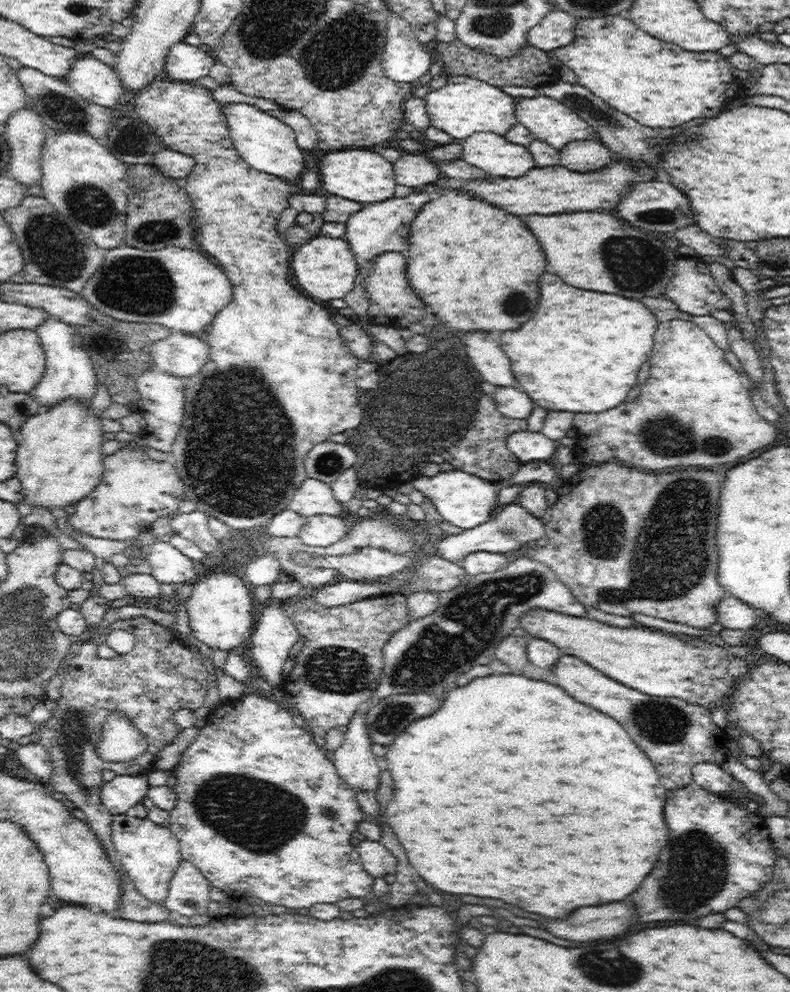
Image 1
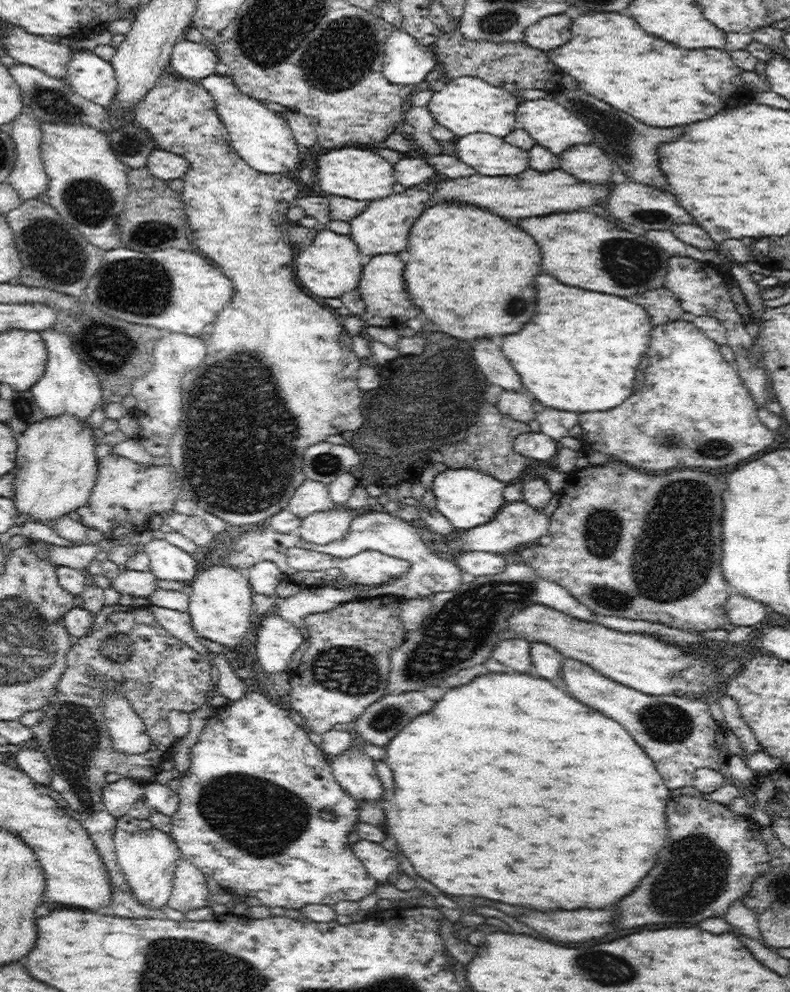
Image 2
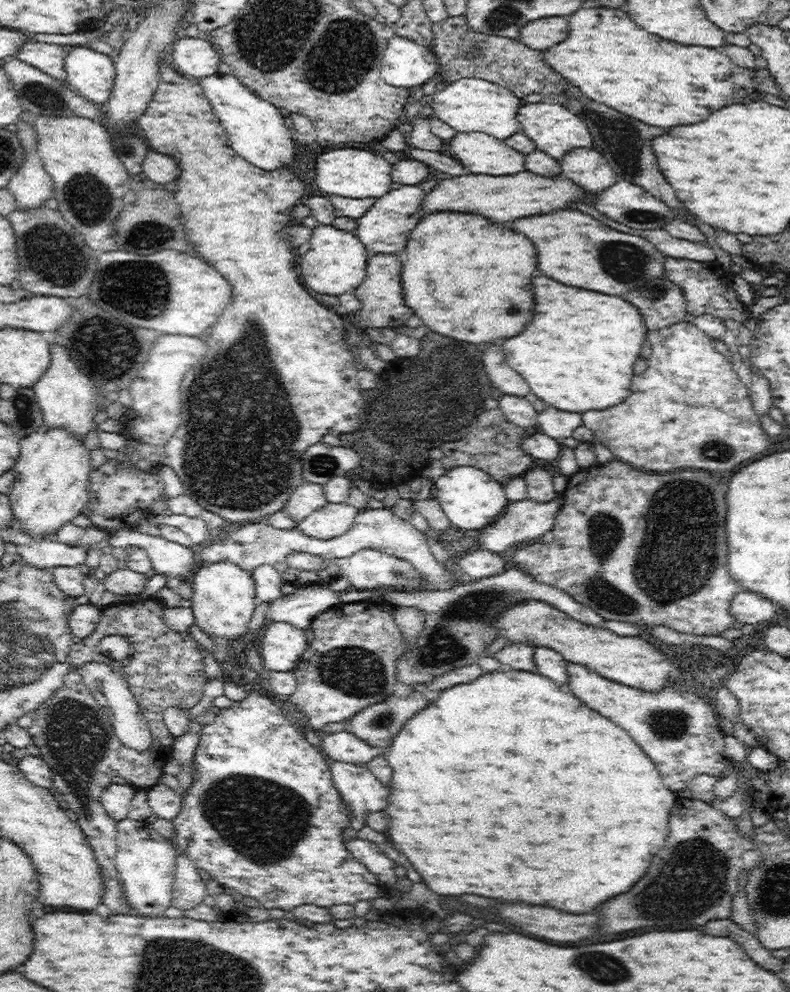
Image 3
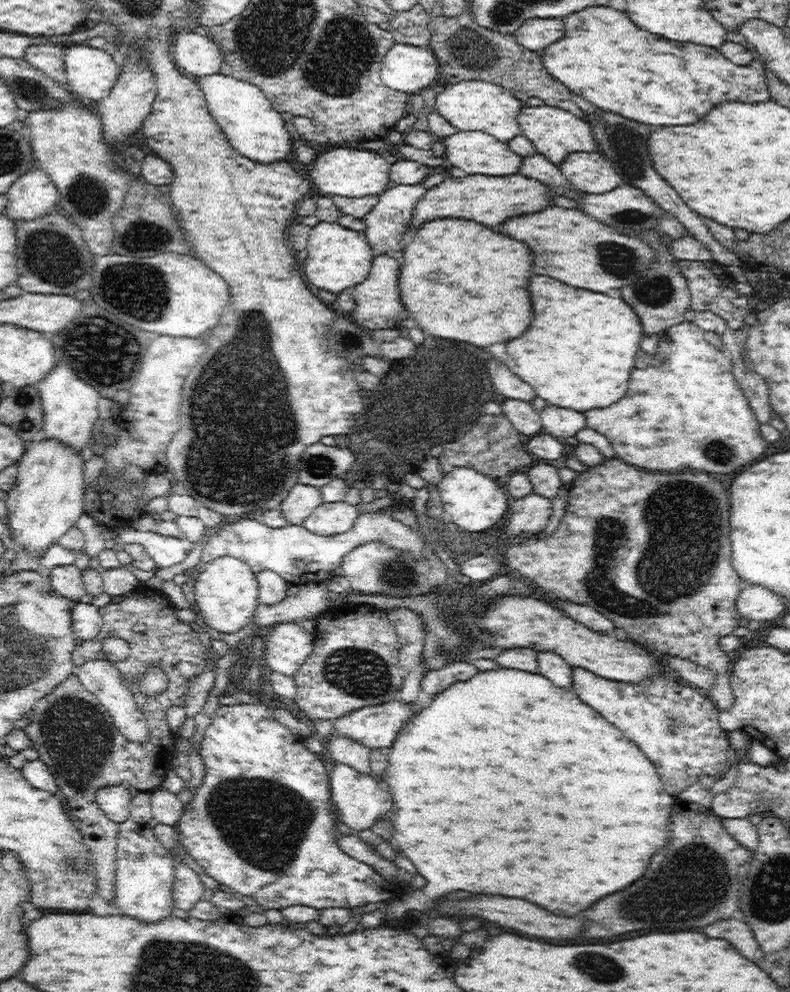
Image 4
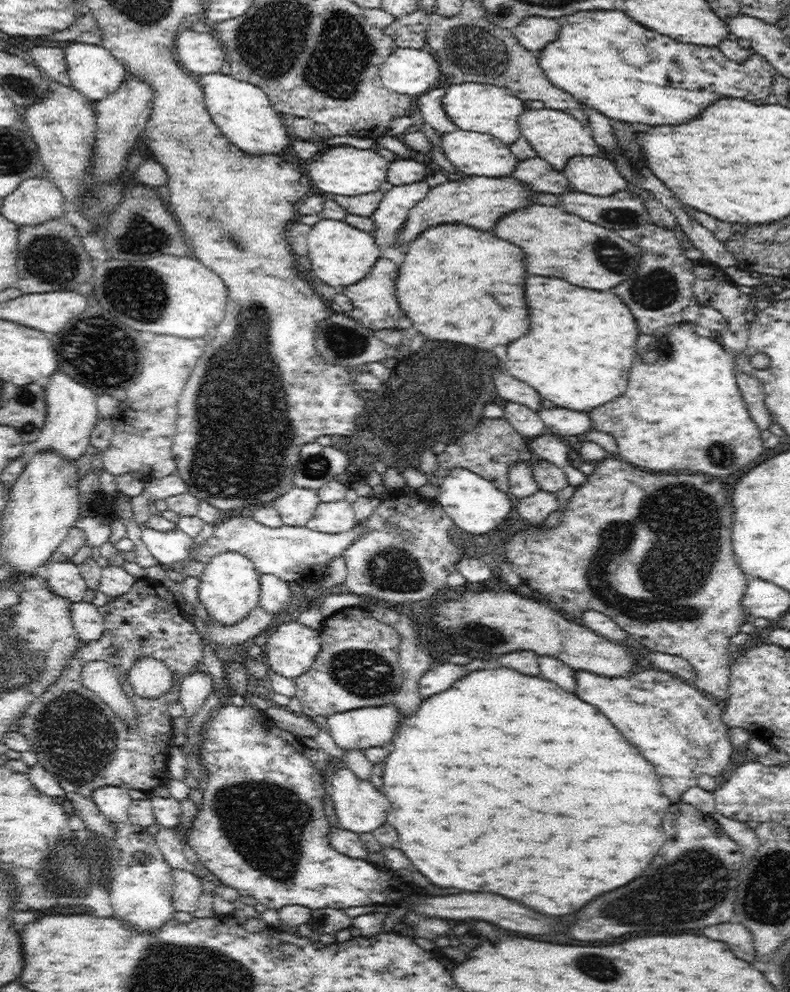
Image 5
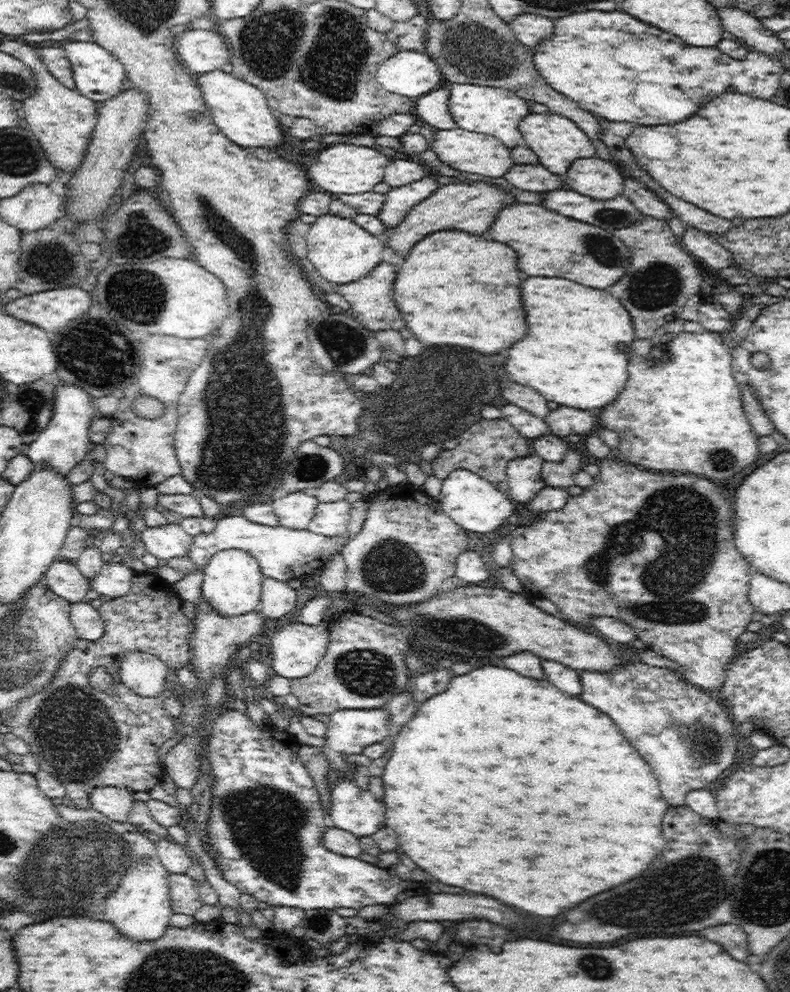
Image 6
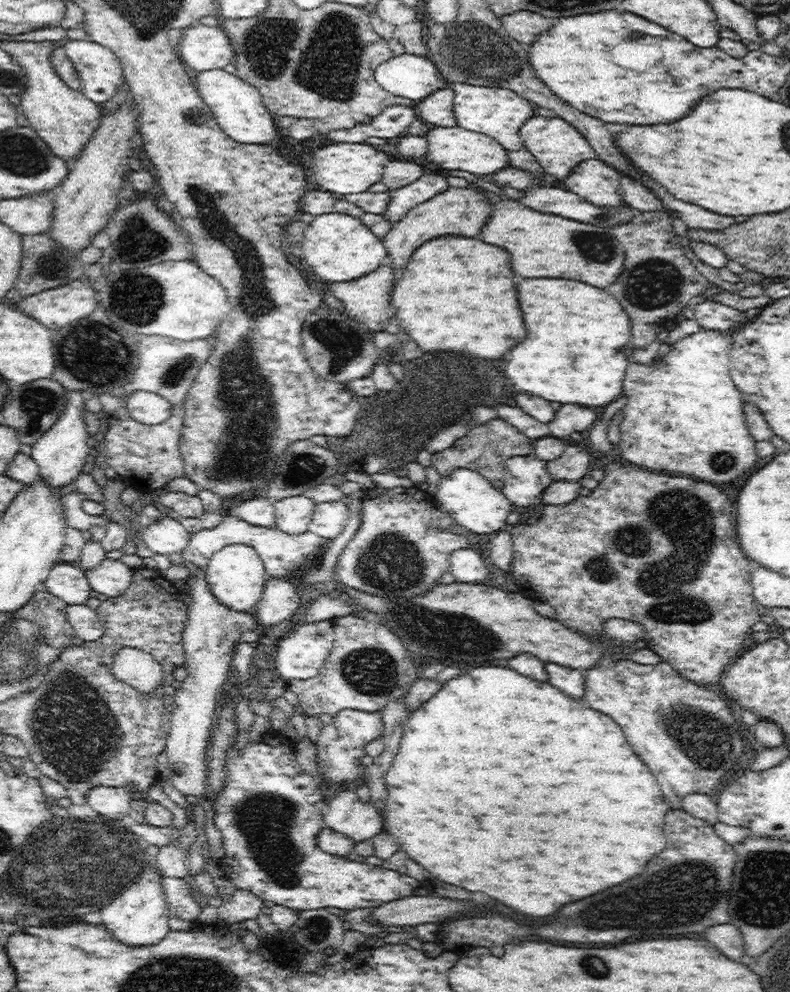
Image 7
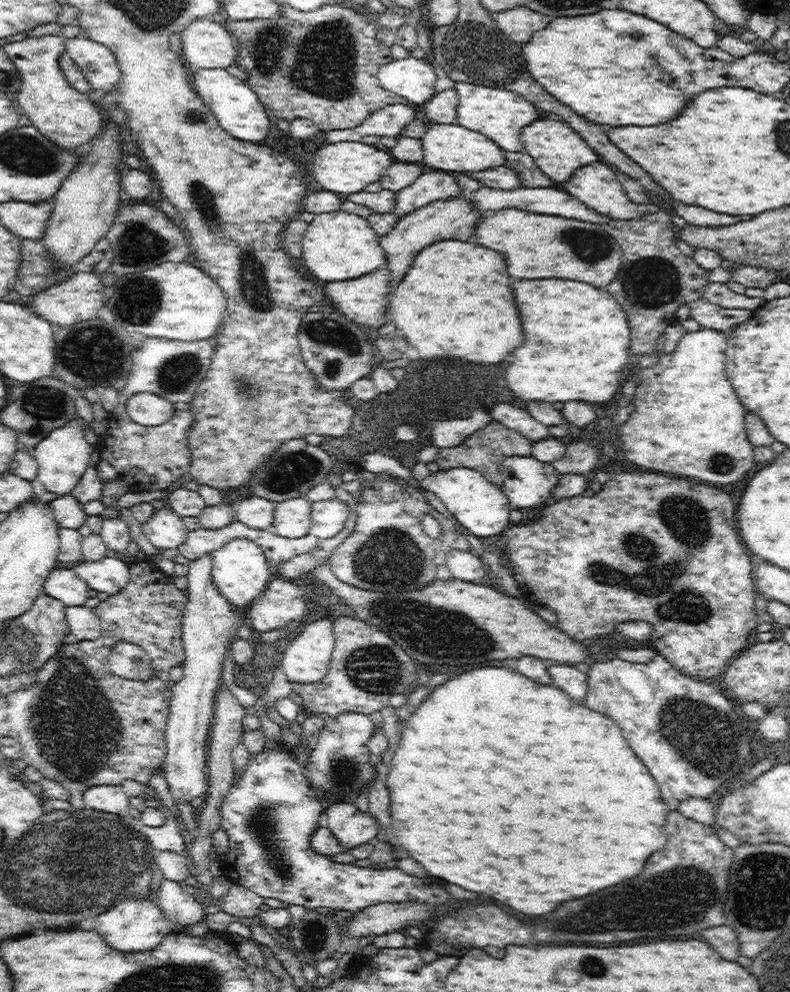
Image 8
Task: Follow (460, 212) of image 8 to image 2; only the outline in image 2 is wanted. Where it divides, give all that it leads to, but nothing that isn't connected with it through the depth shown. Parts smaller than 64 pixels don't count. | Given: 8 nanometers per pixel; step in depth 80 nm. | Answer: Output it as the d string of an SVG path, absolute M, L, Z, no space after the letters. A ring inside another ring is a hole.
M532 168L520 172L520 176L486 176L476 173L472 176L446 179L437 185L433 193L435 202L466 202L492 210L502 218L528 218L528 216L546 216L554 212L572 212L590 204L604 204L612 184L594 186L586 180L578 180L575 175L558 168L554 172L536 172Z

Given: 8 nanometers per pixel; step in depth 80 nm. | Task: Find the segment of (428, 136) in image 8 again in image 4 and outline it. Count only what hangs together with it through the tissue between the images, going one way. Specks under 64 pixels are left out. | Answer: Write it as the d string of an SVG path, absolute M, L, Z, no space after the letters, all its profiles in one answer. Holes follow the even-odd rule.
M458 131L442 140L446 148L444 156L448 158L448 164L452 164L451 167L462 168L466 174L508 176L520 170L522 157L514 154L508 148L508 143L498 140L484 131Z

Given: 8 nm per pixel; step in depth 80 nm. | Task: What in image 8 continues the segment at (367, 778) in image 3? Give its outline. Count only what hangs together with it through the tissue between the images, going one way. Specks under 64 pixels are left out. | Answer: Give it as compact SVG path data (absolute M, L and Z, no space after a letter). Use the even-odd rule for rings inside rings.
M355 799L332 804L324 812L323 824L334 833L345 851L351 851L360 844L368 843L378 832L376 818L362 813Z

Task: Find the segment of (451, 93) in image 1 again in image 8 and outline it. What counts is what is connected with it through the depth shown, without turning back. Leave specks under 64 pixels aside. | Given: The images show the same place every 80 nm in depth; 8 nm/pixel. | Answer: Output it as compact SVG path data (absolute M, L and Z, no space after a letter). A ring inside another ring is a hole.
M456 82L455 89L458 95L457 123L468 130L476 130L493 140L504 151L525 151L520 132L524 126L538 120L536 108L528 100L520 98L517 92L506 90L502 87L488 87L470 84L468 82Z

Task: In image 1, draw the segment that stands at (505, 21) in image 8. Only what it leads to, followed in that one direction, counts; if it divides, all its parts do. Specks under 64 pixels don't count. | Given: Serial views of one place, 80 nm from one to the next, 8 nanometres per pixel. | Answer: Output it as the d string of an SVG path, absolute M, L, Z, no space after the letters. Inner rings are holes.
M552 10L527 34L527 42L545 51L553 51L574 40L576 18L562 10Z

